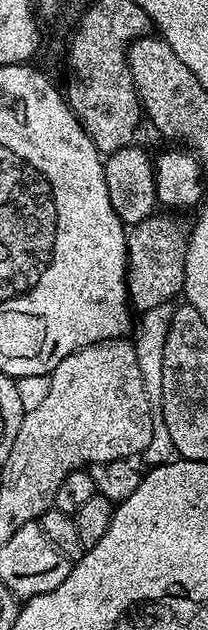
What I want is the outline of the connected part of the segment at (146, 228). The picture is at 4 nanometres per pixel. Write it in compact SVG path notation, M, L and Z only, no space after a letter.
M160 211L127 230L128 296L133 310L156 309L183 294L190 229L180 217Z

